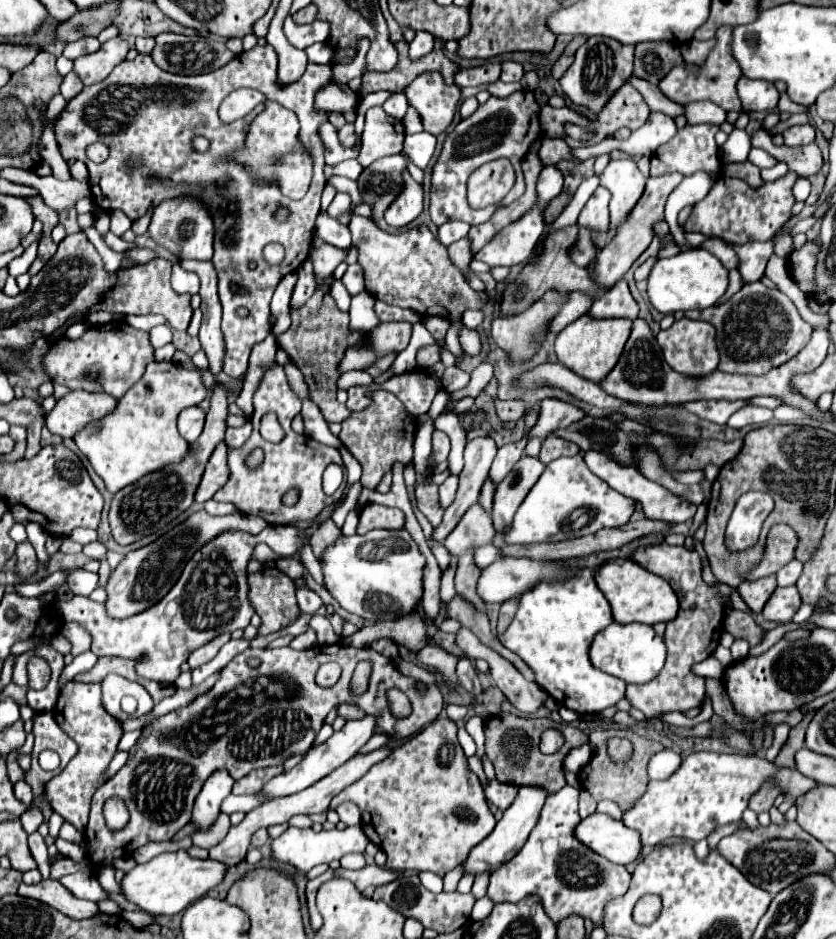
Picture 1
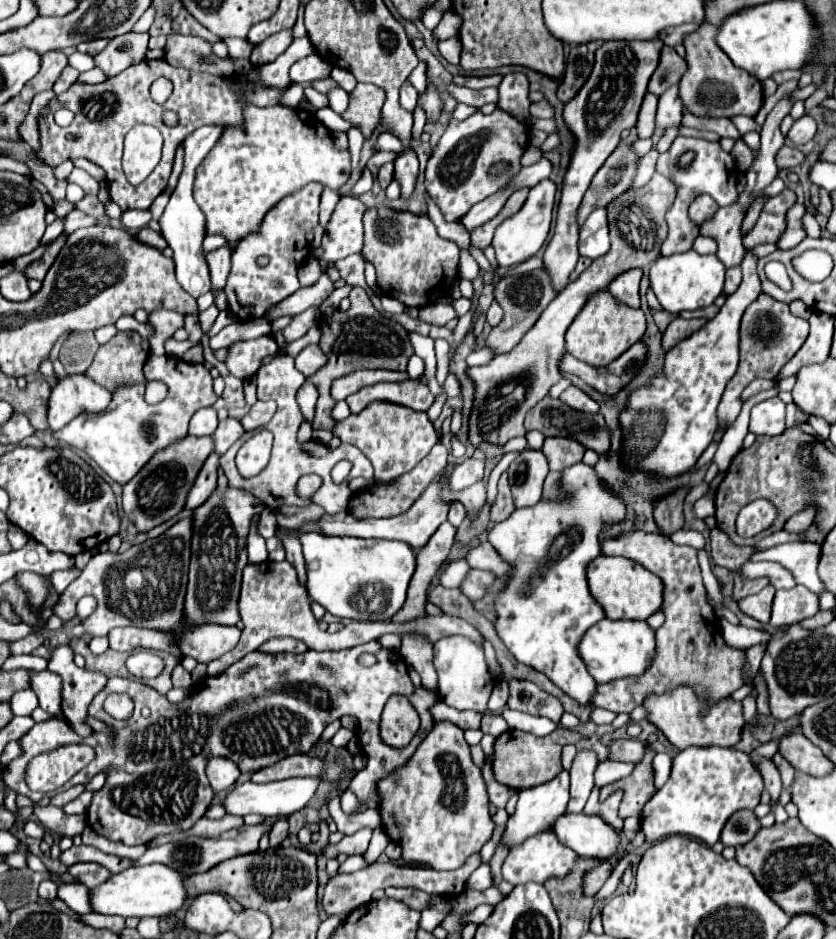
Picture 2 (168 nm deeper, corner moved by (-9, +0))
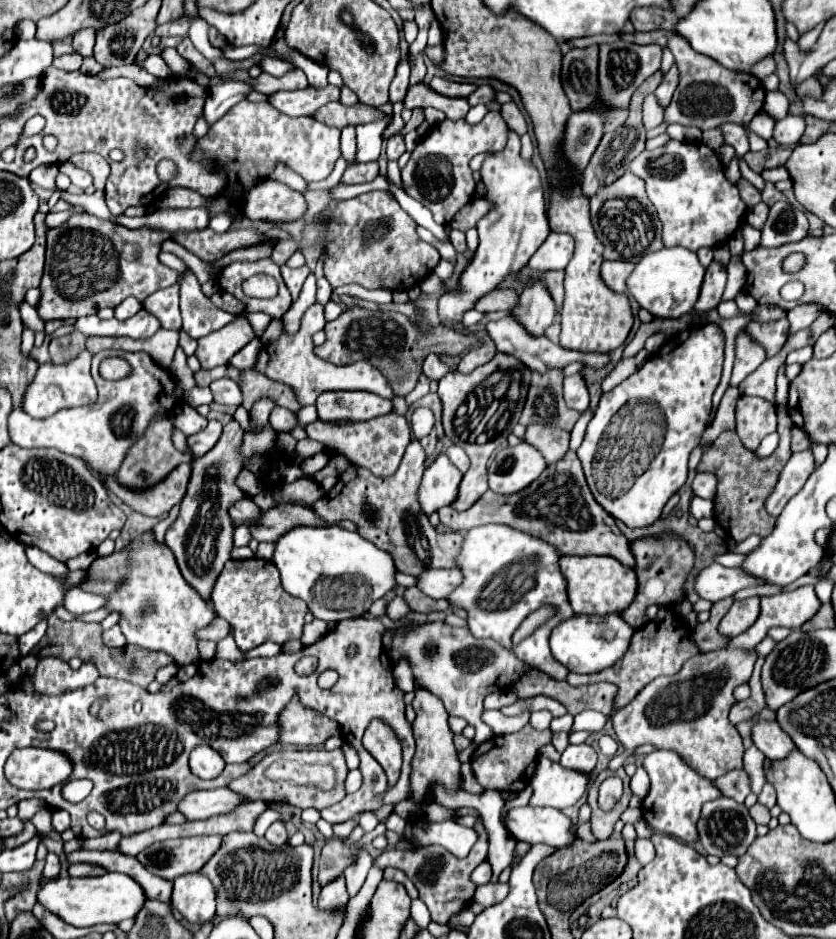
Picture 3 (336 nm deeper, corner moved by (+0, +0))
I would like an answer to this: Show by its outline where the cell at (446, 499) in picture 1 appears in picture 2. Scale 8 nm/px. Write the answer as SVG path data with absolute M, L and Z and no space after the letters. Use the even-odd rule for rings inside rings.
M464 459L454 471L452 471L452 477L450 477L450 485L452 489L460 491L464 487L470 487L474 485L476 481L482 481L484 477L484 461L478 461L478 459Z

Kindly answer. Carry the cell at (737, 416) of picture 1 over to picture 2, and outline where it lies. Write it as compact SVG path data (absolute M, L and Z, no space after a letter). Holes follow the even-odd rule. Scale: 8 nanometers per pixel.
M778 397L758 403L750 415L750 431L754 435L768 435L768 437L780 435L786 429L784 409L786 405Z

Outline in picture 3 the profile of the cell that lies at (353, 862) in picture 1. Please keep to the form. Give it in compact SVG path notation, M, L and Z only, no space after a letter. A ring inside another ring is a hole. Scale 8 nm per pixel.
M339 875L337 879L329 881L327 885L321 887L321 895L319 895L319 909L325 911L339 911L347 905L349 901L349 893L345 887L345 877Z

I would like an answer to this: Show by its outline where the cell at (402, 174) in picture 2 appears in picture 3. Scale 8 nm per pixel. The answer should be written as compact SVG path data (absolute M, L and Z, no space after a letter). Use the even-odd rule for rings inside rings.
M393 135L387 143L387 157L391 161L397 161L401 155L405 153L405 143L403 143L403 137L401 135Z

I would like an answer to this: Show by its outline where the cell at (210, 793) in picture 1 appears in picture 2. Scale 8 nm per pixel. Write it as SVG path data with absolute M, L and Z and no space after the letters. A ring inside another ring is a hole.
M216 757L216 759L210 759L206 767L206 775L212 789L220 793L222 789L230 789L236 783L236 779L240 777L240 769L234 765L234 761Z

